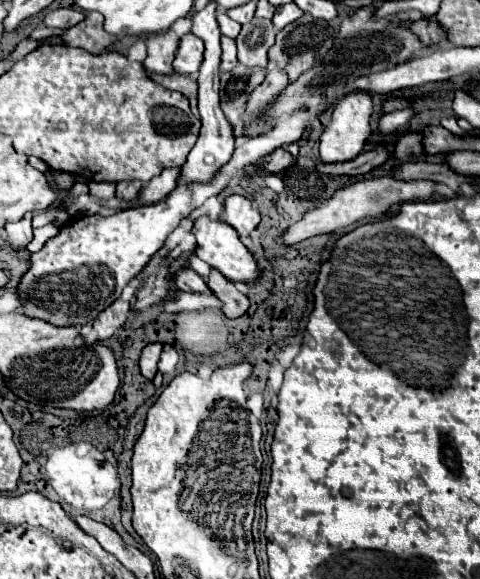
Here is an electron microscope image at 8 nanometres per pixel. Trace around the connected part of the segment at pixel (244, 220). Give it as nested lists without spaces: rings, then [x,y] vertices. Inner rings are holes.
[[[230,195],[224,203],[224,215],[222,221],[234,227],[240,235],[240,239],[250,237],[250,233],[260,223],[260,213],[254,209],[252,201],[242,195]]]

